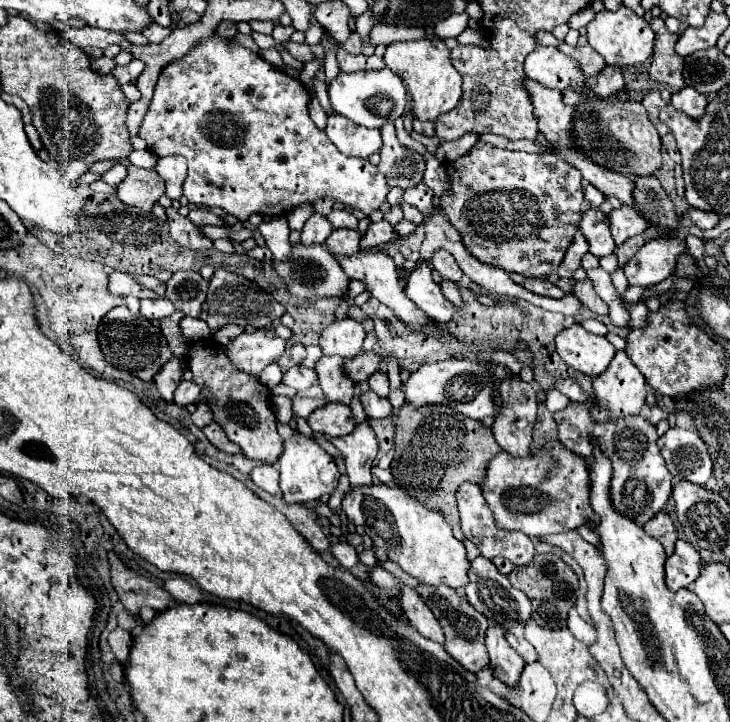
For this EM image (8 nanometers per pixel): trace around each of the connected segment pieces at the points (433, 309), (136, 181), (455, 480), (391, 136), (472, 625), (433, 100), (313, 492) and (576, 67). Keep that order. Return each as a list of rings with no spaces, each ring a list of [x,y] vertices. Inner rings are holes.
[[[420,260],[408,276],[406,296],[438,324],[450,322],[456,314],[456,308],[444,298],[438,284],[432,280],[432,268],[428,266],[428,260]]]
[[[128,166],[128,176],[118,184],[118,198],[128,206],[136,206],[146,212],[162,194],[164,180],[154,170]]]
[[[404,404],[398,412],[394,442],[396,456],[390,470],[394,474],[396,486],[402,488],[410,498],[418,500],[424,508],[440,512],[444,520],[452,526],[454,536],[458,540],[464,540],[456,506],[456,492],[462,482],[484,482],[490,458],[500,452],[492,430],[486,428],[482,422],[464,418],[464,414],[448,410],[448,406],[412,410],[412,406]]]
[[[386,124],[380,128],[384,146],[380,150],[380,164],[378,170],[386,176],[388,186],[398,186],[402,190],[412,188],[422,182],[424,176],[424,158],[408,148],[404,148],[396,140],[394,124]]]
[[[418,586],[416,592],[424,598],[432,614],[440,616],[438,622],[446,636],[444,648],[448,650],[448,654],[452,654],[452,658],[456,658],[456,662],[460,662],[466,670],[480,672],[482,668],[486,668],[490,662],[488,650],[484,646],[484,634],[488,628],[488,620],[480,612],[474,610],[474,606],[466,600],[464,590],[452,590],[448,586]]]
[[[422,38],[422,40],[408,40],[408,42],[392,42],[384,54],[386,66],[396,72],[410,96],[412,96],[412,112],[418,120],[434,122],[440,114],[456,108],[462,96],[462,76],[452,66],[450,50],[440,38]]]
[[[302,434],[284,442],[284,452],[278,458],[278,470],[280,470],[280,488],[288,504],[314,502],[324,494],[332,494],[338,486],[340,476],[340,470],[334,464],[332,456],[324,452],[312,438],[306,438]]]
[[[538,46],[532,54],[528,54],[524,70],[530,80],[552,90],[564,92],[570,88],[580,94],[586,90],[586,76],[580,70],[580,64],[552,46]]]

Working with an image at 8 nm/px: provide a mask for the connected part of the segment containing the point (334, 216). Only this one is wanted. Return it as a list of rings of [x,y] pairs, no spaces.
[[[332,210],[328,214],[328,222],[336,230],[338,228],[350,228],[350,230],[356,230],[358,228],[358,218],[352,212],[346,212],[346,210]]]

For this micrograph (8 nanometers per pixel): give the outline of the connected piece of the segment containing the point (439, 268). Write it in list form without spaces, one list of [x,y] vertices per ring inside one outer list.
[[[436,250],[432,256],[432,266],[436,272],[440,272],[444,278],[452,280],[452,282],[460,282],[464,272],[458,268],[456,260],[446,252],[446,250]]]

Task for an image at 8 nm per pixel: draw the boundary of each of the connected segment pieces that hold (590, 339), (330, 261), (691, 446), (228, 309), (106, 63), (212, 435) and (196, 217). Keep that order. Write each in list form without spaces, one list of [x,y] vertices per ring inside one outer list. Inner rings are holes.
[[[574,324],[556,336],[556,350],[568,366],[590,378],[600,376],[610,366],[616,352],[604,336],[590,334],[580,324]]]
[[[292,246],[292,260],[274,262],[278,276],[284,280],[286,288],[298,298],[344,298],[348,290],[348,276],[342,272],[340,264],[324,250],[324,246]]]
[[[672,426],[658,438],[658,448],[672,476],[704,486],[712,476],[712,460],[696,432]]]
[[[218,268],[210,280],[210,286],[208,286],[208,296],[204,300],[204,306],[202,306],[202,314],[200,318],[204,322],[208,322],[210,330],[216,332],[220,330],[220,326],[224,324],[240,324],[240,326],[254,326],[254,328],[268,328],[272,326],[276,320],[280,320],[280,316],[284,314],[284,306],[280,302],[276,302],[266,290],[258,288],[254,282],[248,282],[246,278],[242,276],[236,276],[228,270],[222,270]]]
[[[106,56],[92,58],[92,70],[100,72],[100,74],[110,74],[114,68],[116,68],[116,62],[112,58],[106,58]]]
[[[214,422],[208,424],[208,426],[204,426],[202,432],[204,432],[204,436],[206,436],[218,450],[222,450],[222,452],[226,452],[226,454],[238,454],[238,452],[240,452],[240,446],[236,446],[234,442],[230,442],[230,440],[226,438],[226,434],[220,430],[220,426],[216,426]]]
[[[190,208],[188,220],[192,224],[196,224],[196,226],[206,226],[206,224],[214,224],[214,226],[218,224],[218,226],[222,226],[224,224],[224,220],[220,216],[212,214],[212,212],[202,212],[202,210],[196,210],[196,208]]]

